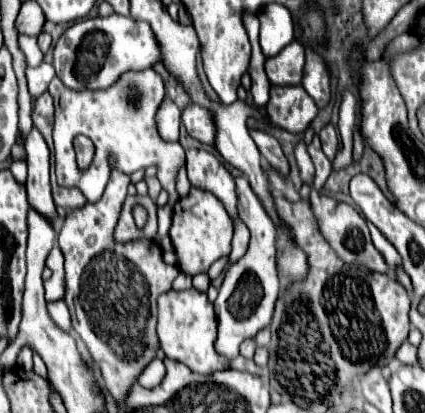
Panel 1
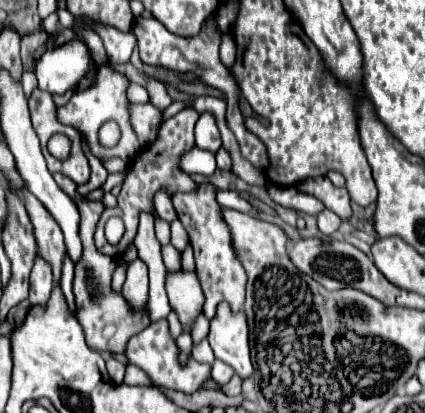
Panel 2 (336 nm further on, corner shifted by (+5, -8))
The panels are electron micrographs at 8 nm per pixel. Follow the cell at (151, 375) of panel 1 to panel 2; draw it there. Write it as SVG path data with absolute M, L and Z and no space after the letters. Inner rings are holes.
M108 358L108 360L106 360L106 368L108 368L110 378L112 378L116 384L120 384L122 378L124 378L124 370L126 370L124 364L118 362L118 360L114 360L114 358Z

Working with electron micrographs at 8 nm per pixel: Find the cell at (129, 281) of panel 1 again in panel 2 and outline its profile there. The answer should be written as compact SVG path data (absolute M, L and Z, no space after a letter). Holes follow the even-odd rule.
M54 174L54 180L68 196L72 196L78 202L80 216L82 216L82 220L80 220L80 238L82 238L82 244L84 244L84 254L82 254L80 262L76 264L76 276L74 276L74 296L76 296L76 306L78 306L76 318L82 324L88 346L92 350L122 354L124 348L126 348L126 342L130 340L130 336L138 334L140 330L144 330L150 324L148 312L146 312L146 308L144 310L130 308L130 304L122 298L122 294L114 294L110 290L110 280L112 280L112 274L114 274L114 268L116 268L114 258L104 256L94 246L94 228L100 220L100 214L102 214L104 206L100 202L88 202L88 200L80 198L80 194L76 192L76 184L68 176Z

